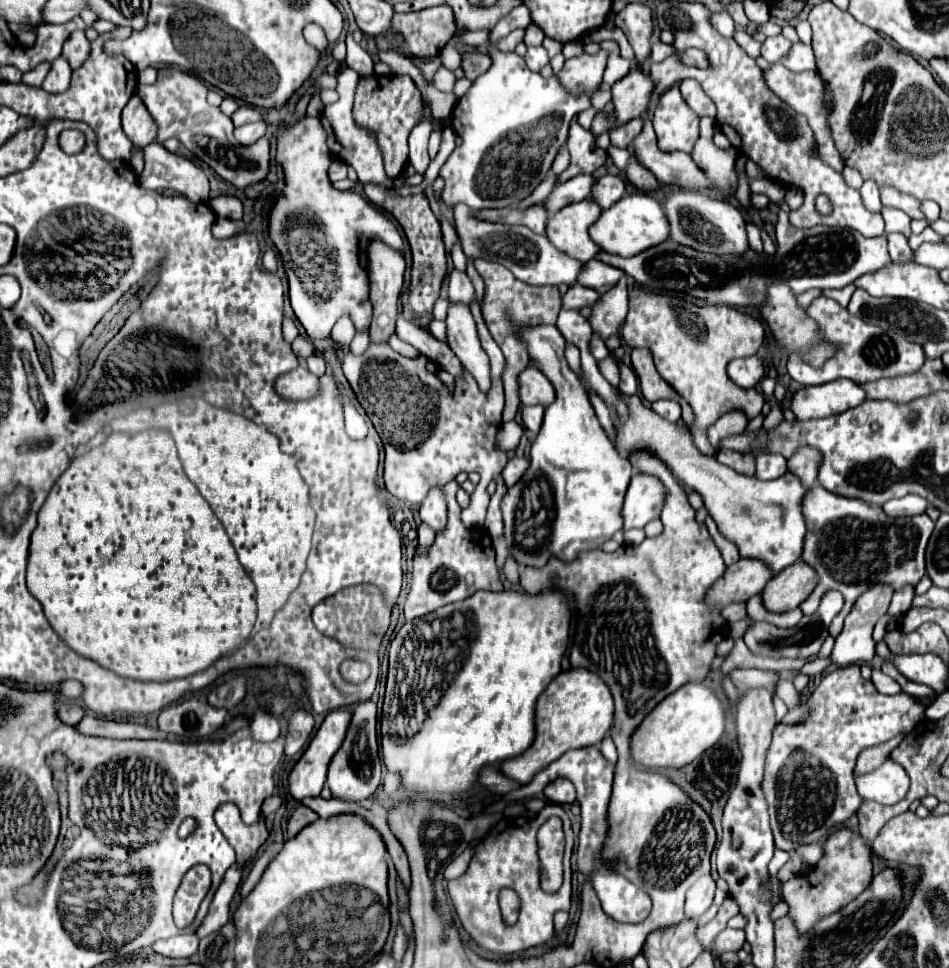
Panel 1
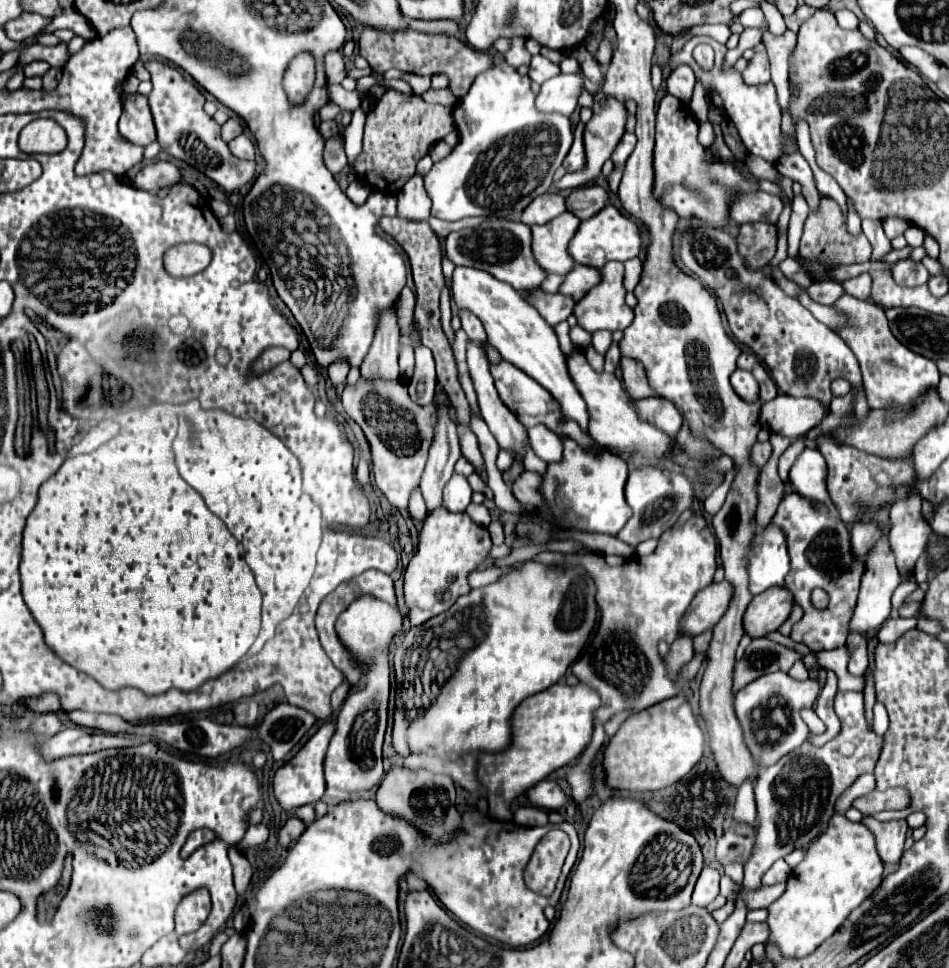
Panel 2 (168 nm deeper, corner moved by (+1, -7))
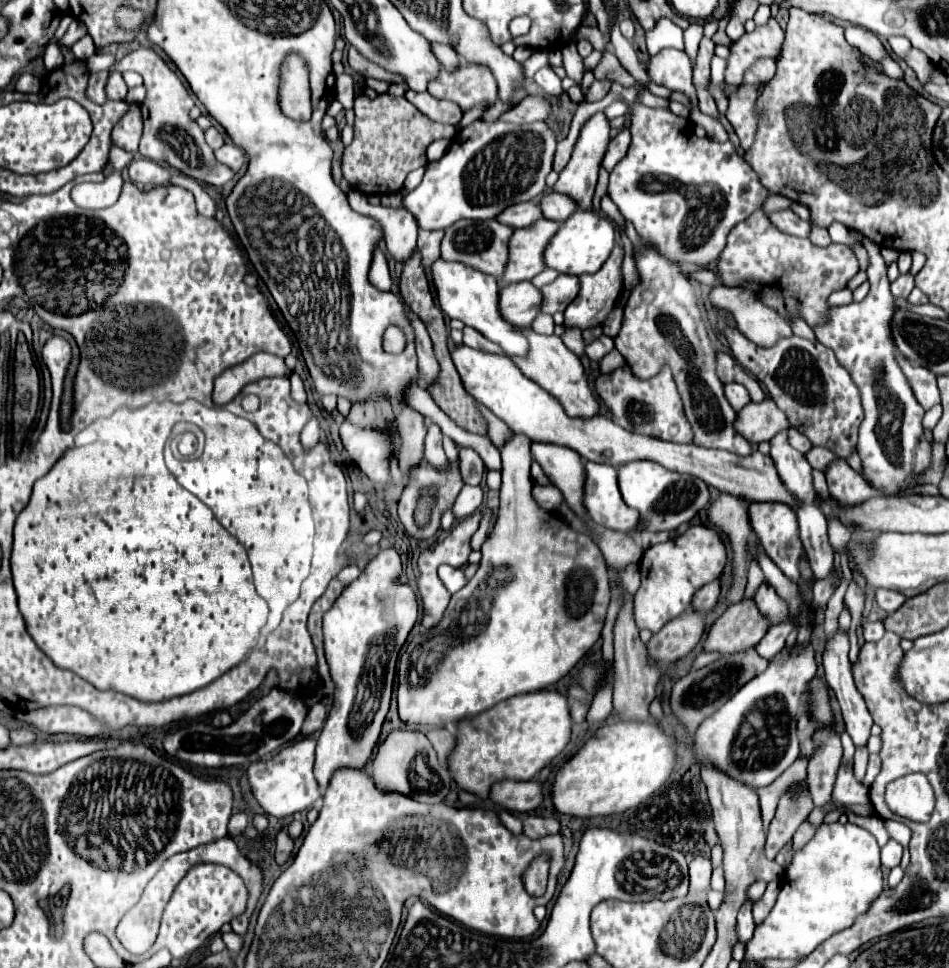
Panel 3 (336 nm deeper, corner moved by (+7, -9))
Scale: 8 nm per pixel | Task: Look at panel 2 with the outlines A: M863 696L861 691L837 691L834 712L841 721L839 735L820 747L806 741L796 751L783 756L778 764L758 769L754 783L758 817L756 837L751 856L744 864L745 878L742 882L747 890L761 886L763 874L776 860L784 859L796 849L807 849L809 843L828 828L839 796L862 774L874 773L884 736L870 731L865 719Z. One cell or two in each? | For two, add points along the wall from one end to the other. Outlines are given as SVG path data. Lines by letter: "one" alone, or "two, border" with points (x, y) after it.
A: one

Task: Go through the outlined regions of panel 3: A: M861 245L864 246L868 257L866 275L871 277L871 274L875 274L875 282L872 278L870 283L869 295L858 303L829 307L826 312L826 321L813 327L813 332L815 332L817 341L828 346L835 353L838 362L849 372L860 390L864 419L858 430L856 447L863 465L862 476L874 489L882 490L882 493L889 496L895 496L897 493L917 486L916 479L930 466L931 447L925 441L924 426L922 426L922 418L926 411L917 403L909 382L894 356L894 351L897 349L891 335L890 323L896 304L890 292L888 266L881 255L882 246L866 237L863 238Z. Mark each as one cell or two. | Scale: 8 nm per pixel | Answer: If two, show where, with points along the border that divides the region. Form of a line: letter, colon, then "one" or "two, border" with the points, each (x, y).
A: one

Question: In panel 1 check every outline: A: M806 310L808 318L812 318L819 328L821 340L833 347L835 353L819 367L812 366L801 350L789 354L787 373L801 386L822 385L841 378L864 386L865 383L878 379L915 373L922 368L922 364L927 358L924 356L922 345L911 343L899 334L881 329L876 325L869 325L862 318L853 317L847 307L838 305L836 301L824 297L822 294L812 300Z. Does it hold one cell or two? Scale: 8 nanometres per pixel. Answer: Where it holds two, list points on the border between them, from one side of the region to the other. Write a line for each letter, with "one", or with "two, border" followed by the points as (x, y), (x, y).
A: one

